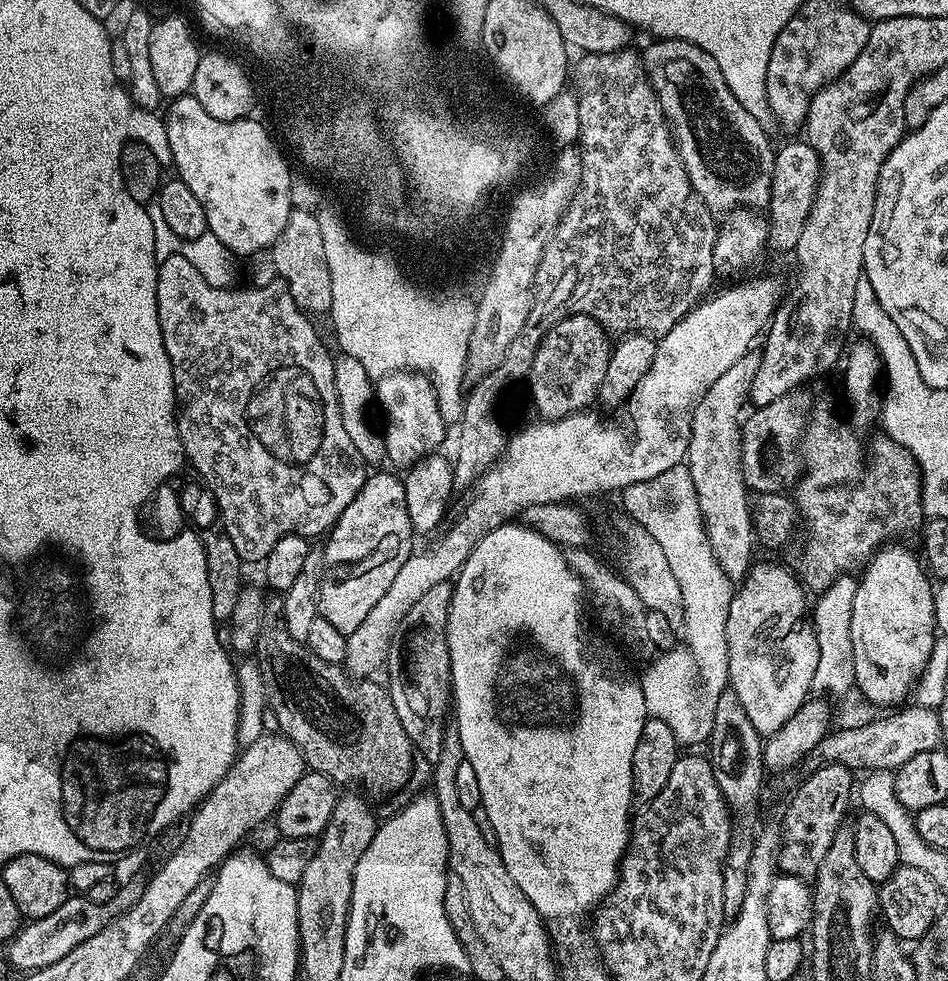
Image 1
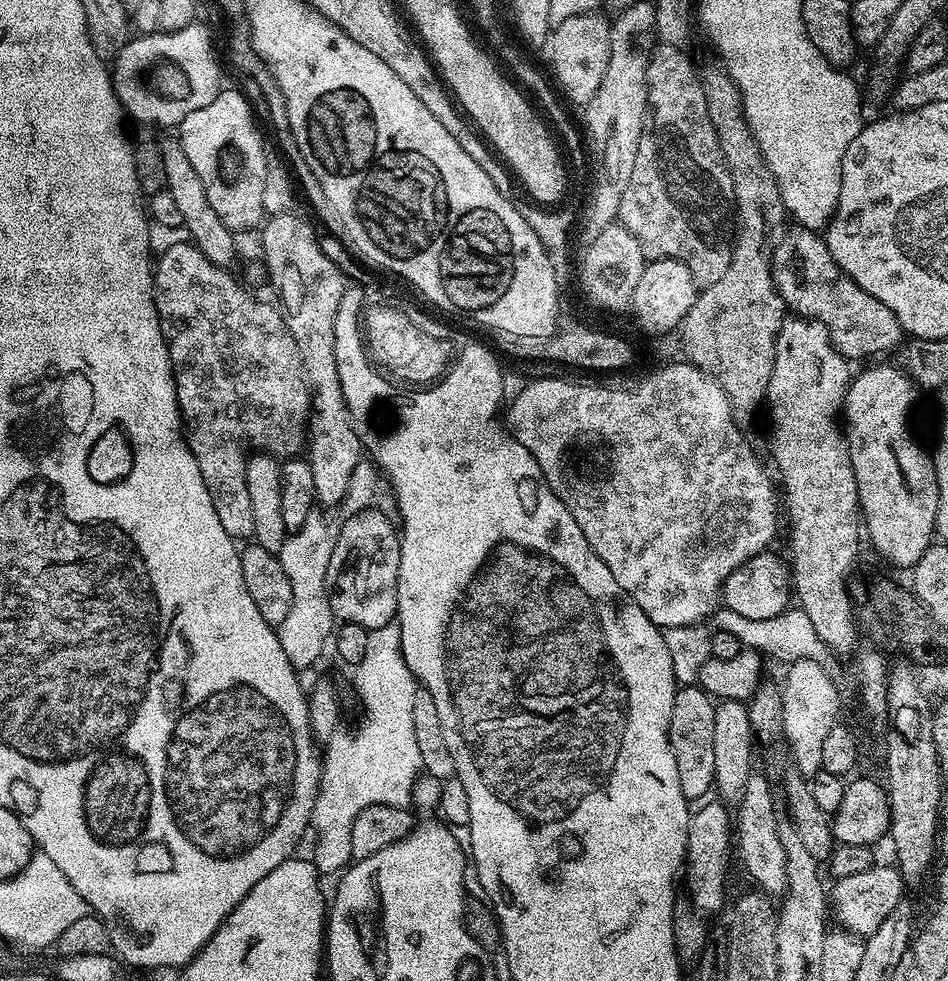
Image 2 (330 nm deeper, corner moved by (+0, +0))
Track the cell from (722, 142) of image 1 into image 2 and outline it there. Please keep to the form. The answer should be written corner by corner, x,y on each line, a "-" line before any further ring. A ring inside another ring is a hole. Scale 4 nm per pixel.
793,227
793,232
785,238
784,244
775,245
771,253
772,281
776,283
778,294
784,300
785,309
805,320
817,320
826,328
832,344
849,362
867,361
876,358
879,352
896,348
905,339
906,333
894,314
878,298
866,294
834,262
828,253
828,245
823,235
813,229

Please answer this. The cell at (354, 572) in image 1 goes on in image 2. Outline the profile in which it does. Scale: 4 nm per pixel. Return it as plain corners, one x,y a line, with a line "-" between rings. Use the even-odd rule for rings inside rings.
376,506
363,508
360,512
351,513
347,517
349,520
339,525
325,576
333,617
345,624
357,624
369,630
393,623
398,606
398,528
388,521
386,513
378,509

